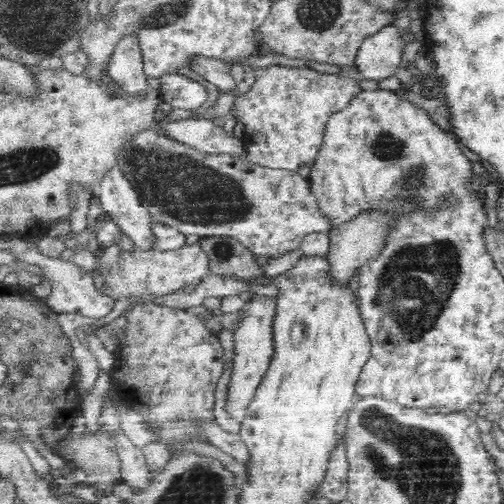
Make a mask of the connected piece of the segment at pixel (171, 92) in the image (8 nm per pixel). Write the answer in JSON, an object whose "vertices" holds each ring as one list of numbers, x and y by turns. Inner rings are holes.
{"vertices":[[179,73,160,78,160,91,162,91,162,99,170,104,172,109,194,112,200,109,207,100,204,84]]}

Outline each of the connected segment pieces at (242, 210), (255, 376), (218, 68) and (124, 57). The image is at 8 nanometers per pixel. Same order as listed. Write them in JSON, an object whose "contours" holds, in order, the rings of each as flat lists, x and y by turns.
{"contours":[[[154,125,130,135,129,138,125,140,124,144,117,150,116,158,116,166,122,169,124,176,130,181,132,187,138,191,140,201,142,201,142,204,149,210,153,220,159,222,161,225,169,226,170,228,181,232,184,236,192,236,192,234,196,234,196,236,200,237,237,238,237,240,248,250,252,251,255,256,265,255,279,257,287,252,292,252,292,250,298,249,300,242,302,242,302,239,307,234,310,234,311,232,326,232,332,228,330,223,319,212,316,199,312,196,307,178,302,178,298,171,260,166,244,159,244,157,236,156,235,154,206,154,204,151,190,148,181,142,172,140,170,137,164,135,164,133,160,133,158,128,154,129]],[[254,295,252,300,246,302,243,308,244,316,242,316,242,320,240,320,240,324,234,332,236,354,233,358,234,370,232,370,232,376,230,376,224,405,227,415,234,420,242,422,247,415,246,410,252,404,256,390,260,387,275,353,273,322,274,316,276,316,276,301,276,299,268,299,268,296]],[[196,57,192,58,191,70,214,84,221,94,238,96,238,84,232,78,231,65,216,58]],[[126,34,124,38,116,45,114,52,109,62,109,75,114,82,119,82,119,88,124,94,132,96,143,95,149,88,146,84,145,70,143,69,142,53,140,47,137,45,137,38,135,34]]]}

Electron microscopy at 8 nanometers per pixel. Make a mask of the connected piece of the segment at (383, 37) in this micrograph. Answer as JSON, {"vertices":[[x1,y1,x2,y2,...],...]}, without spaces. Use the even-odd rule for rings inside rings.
{"vertices":[[393,25,386,26,380,32,365,38,355,58,355,68,359,72,360,78,382,81,384,78,395,74,398,68,401,67,402,49,405,45,404,40,408,32,404,33]]}

